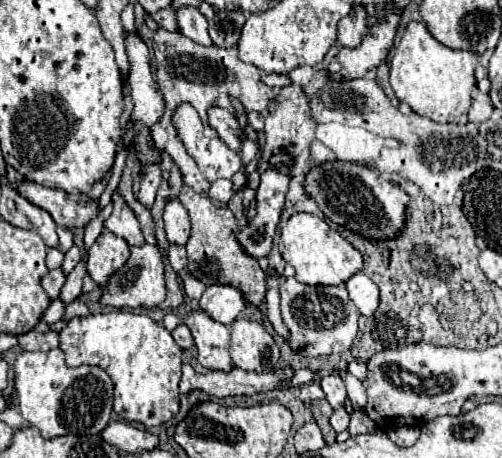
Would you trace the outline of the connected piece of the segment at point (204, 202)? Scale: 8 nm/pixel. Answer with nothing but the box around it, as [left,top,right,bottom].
[179,185,265,305]

